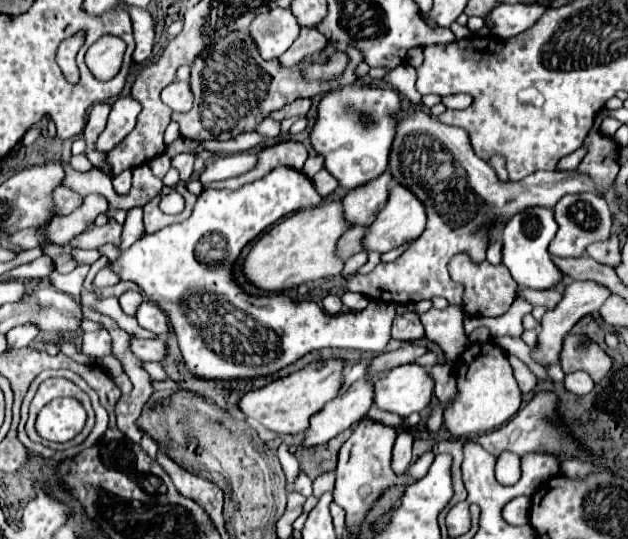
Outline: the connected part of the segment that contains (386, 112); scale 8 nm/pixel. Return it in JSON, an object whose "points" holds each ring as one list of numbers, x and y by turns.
{"points":[[347,84,333,88,317,102,317,118,309,134,315,154,325,158,325,168,345,188,361,186,389,166,389,148,403,112,399,92,375,84]]}

